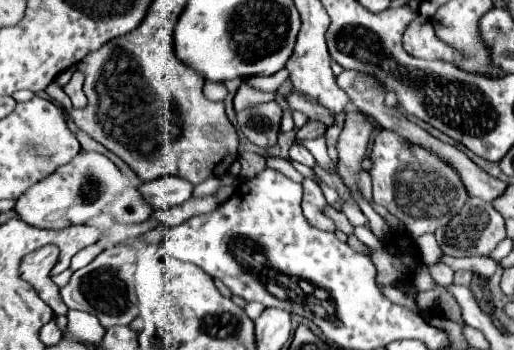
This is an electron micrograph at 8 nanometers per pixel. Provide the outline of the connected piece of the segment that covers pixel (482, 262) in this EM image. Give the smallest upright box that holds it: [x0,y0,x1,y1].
[443,254,497,278]

